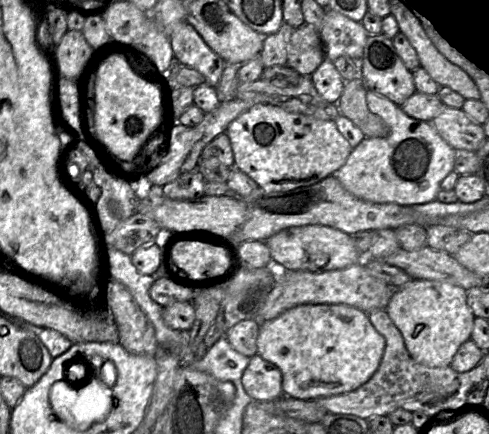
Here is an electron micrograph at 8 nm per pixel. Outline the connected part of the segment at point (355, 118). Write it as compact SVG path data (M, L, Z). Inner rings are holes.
M362 78L345 81L343 93L337 103L340 114L349 118L365 137L388 137L390 127L369 109L366 100L367 91Z

